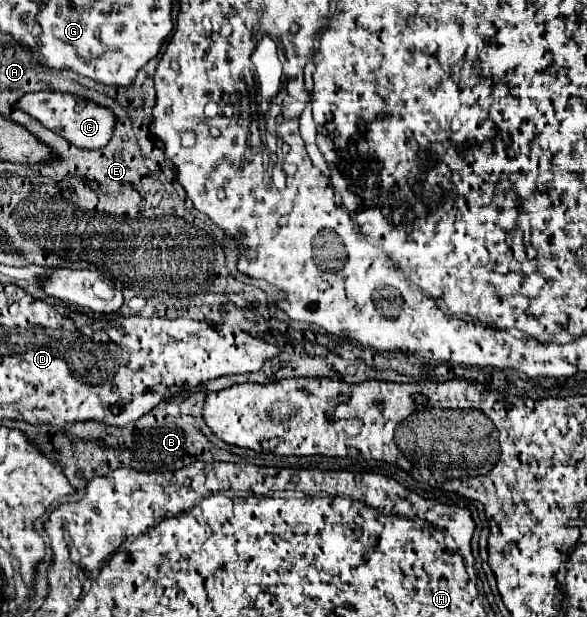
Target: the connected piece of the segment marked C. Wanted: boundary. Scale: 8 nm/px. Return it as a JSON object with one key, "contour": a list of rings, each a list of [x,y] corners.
{"contour":[[[43,90],[43,92],[25,94],[17,106],[29,116],[33,116],[35,120],[39,120],[43,126],[47,126],[49,130],[53,130],[55,134],[67,138],[77,148],[95,148],[95,150],[103,148],[111,140],[113,128],[117,124],[117,118],[109,108],[99,106],[95,102],[85,100],[83,96],[69,94],[69,92],[63,94],[57,90]]]}

